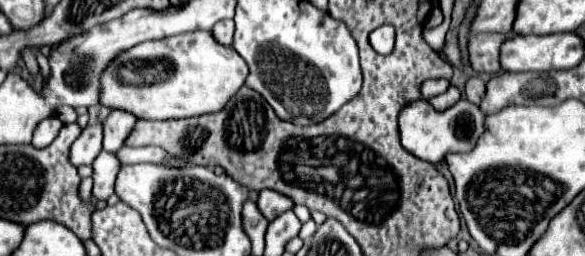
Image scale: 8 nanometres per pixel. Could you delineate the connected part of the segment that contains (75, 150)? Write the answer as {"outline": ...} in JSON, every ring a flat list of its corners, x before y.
{"outline":[[88,125,70,147,70,163,74,167,92,165,102,151,102,125]]}

